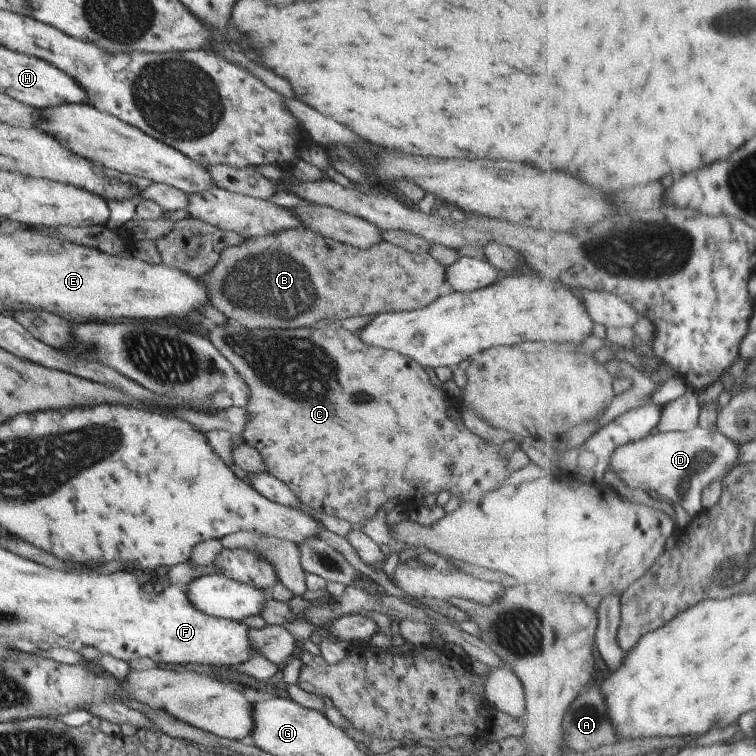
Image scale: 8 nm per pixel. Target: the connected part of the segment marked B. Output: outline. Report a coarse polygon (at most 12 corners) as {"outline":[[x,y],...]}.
{"outline":[[297,226],[227,246],[199,282],[249,330],[409,312],[429,253]]}

